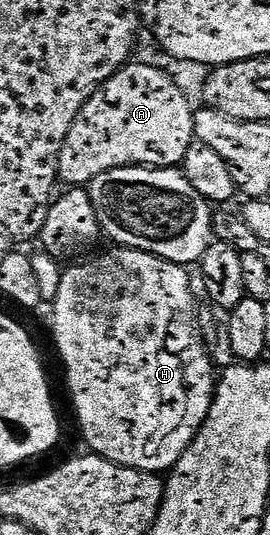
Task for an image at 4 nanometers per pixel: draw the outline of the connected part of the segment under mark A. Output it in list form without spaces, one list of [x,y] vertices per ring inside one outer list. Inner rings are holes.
[[[128,64],[124,66],[119,73],[114,74],[114,76],[88,100],[85,108],[83,108],[77,116],[77,120],[73,124],[67,144],[59,157],[59,178],[62,179],[62,181],[67,181],[68,183],[66,185],[68,187],[83,188],[88,185],[86,182],[91,182],[94,178],[96,178],[96,180],[102,179],[110,170],[116,170],[122,166],[175,168],[187,159],[187,154],[191,151],[191,147],[195,141],[195,110],[193,109],[192,101],[182,94],[181,88],[177,86],[174,80],[167,75],[165,71],[159,71],[157,68],[145,67],[138,64]]]

